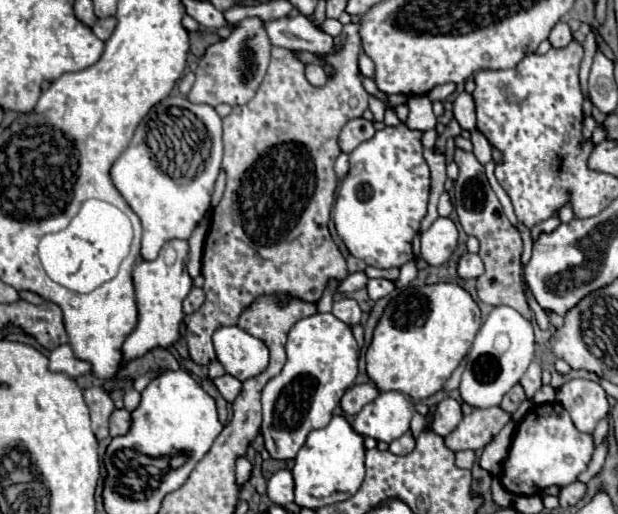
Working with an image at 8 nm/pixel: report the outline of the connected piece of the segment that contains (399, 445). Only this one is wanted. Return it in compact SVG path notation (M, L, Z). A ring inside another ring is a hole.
M407 431L403 437L389 443L389 451L395 453L395 455L407 455L407 453L411 453L413 447L415 447L415 439L413 439L411 431Z

